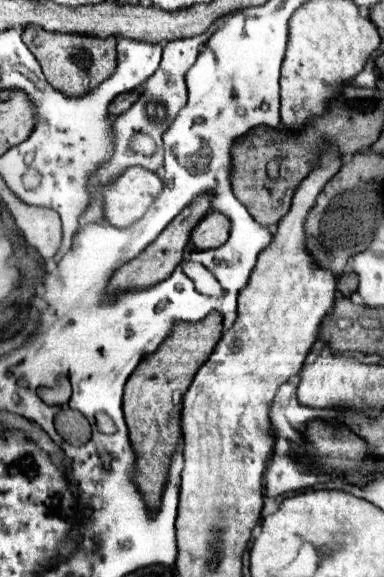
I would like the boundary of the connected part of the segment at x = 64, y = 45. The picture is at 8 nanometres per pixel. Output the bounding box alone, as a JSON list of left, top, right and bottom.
[22,26,116,96]

